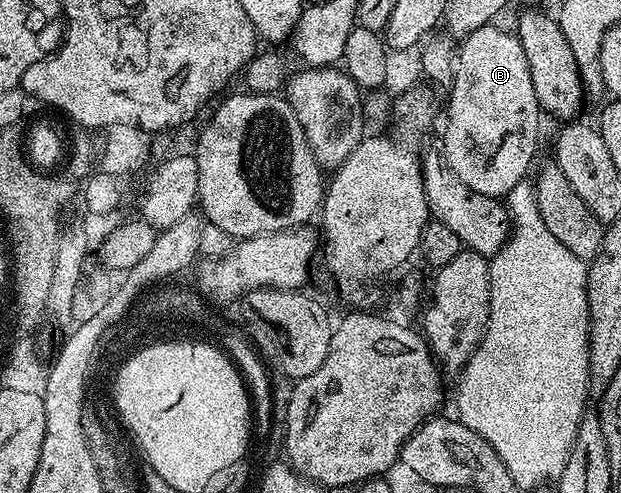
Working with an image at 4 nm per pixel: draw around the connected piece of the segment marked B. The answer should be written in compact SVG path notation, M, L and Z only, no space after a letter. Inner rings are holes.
M493 23L478 27L459 42L458 64L450 78L452 90L448 93L442 152L454 175L470 191L504 199L533 168L542 110L534 95L522 43L515 32L507 33L498 26Z

